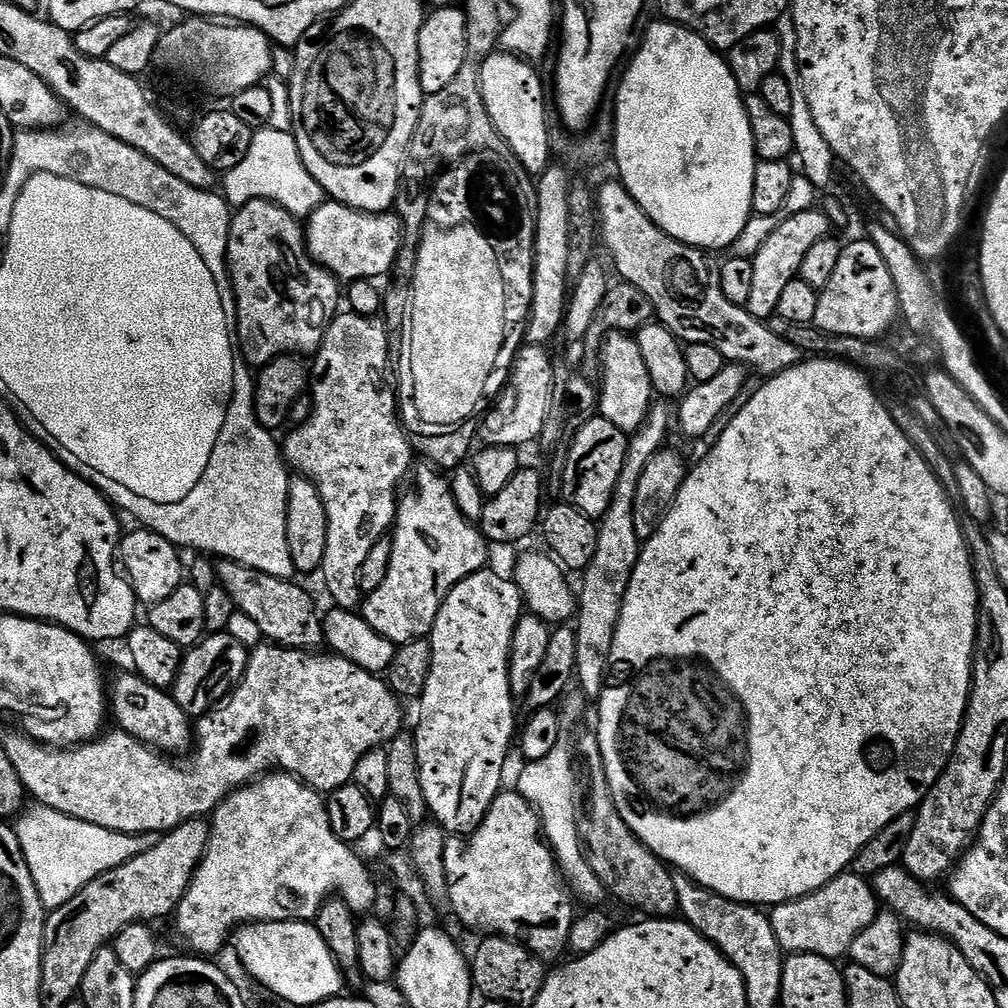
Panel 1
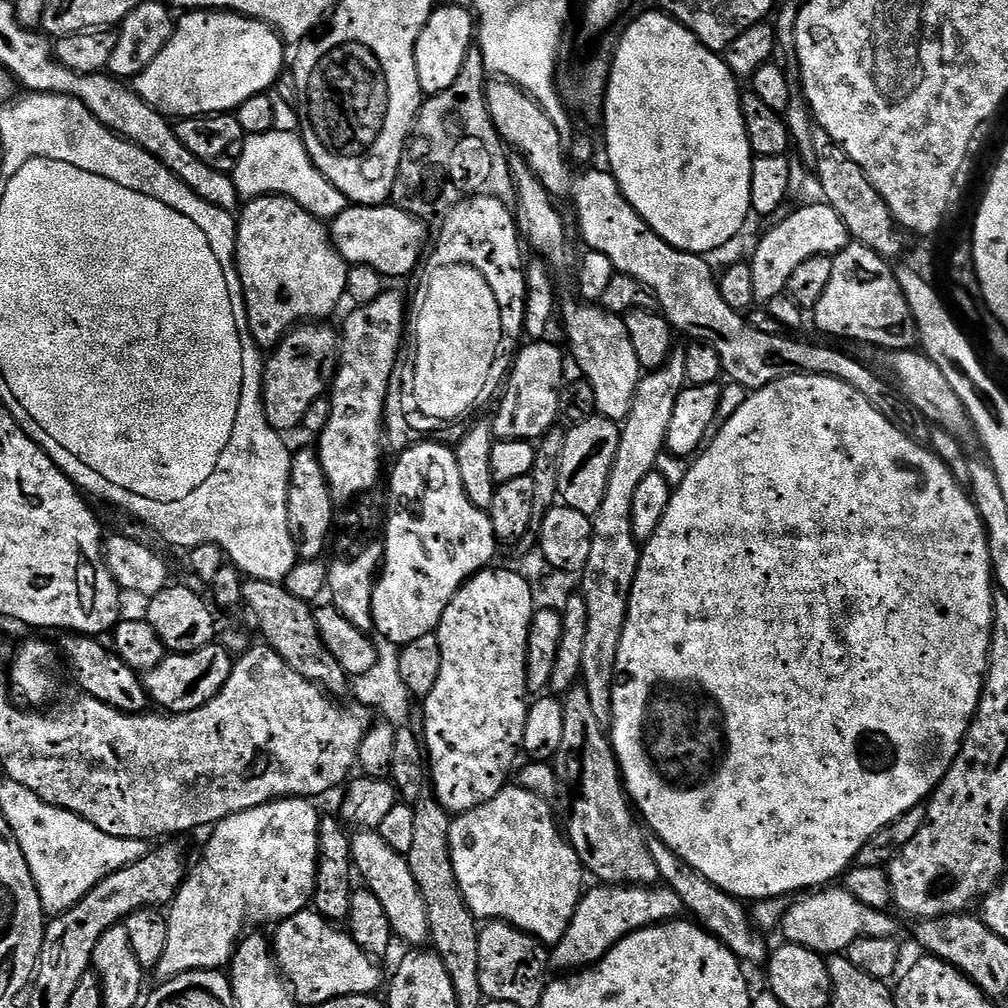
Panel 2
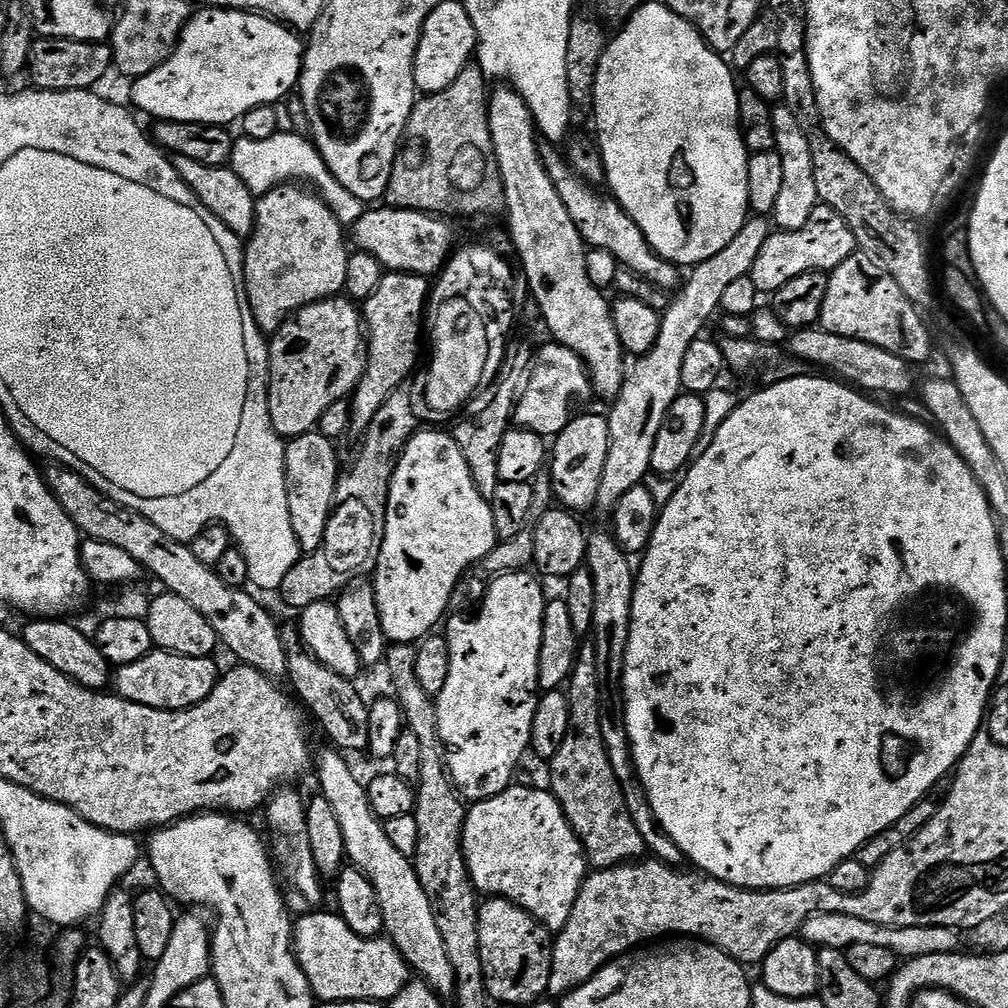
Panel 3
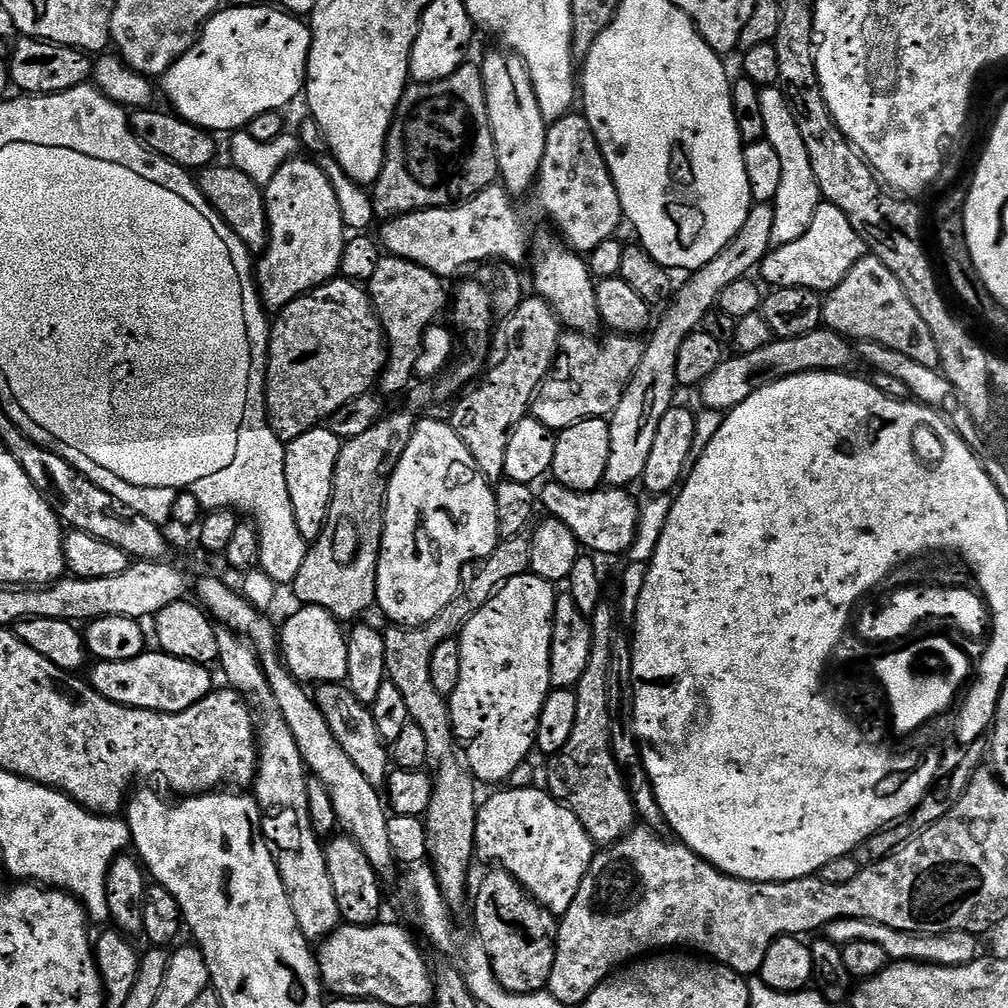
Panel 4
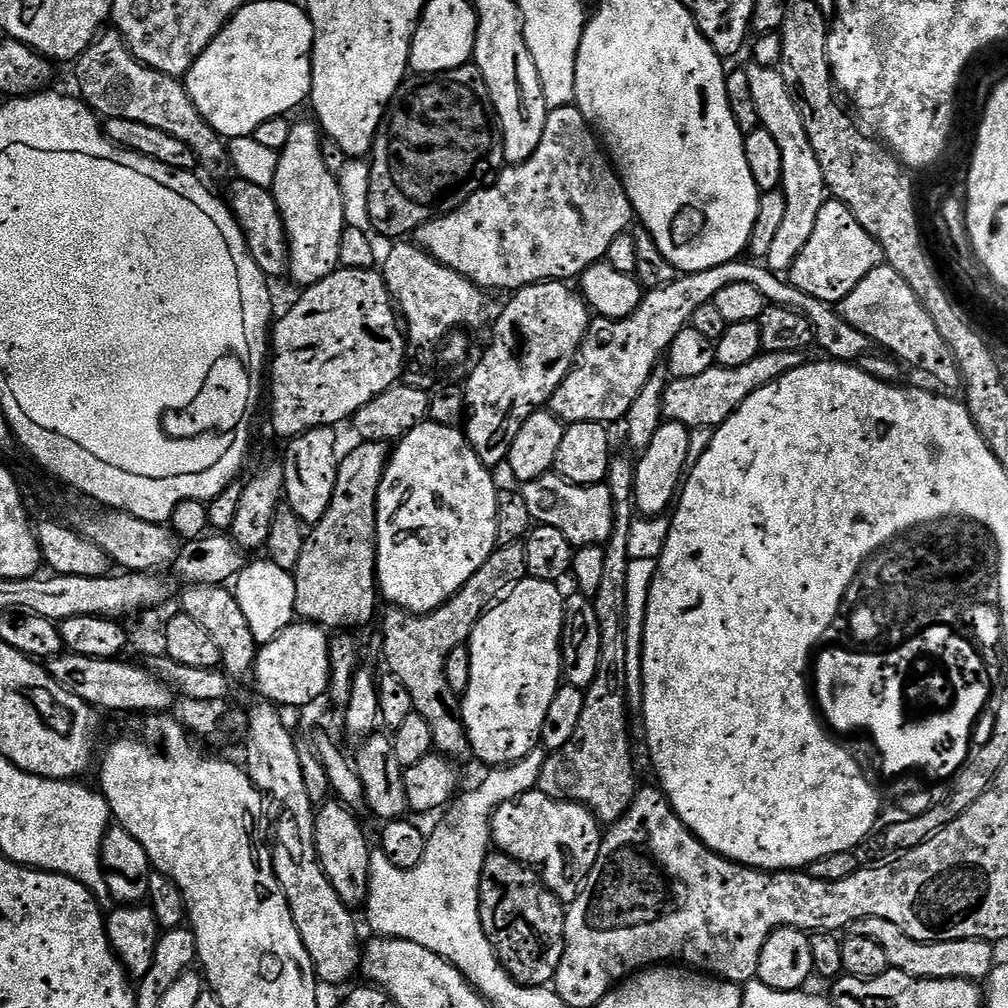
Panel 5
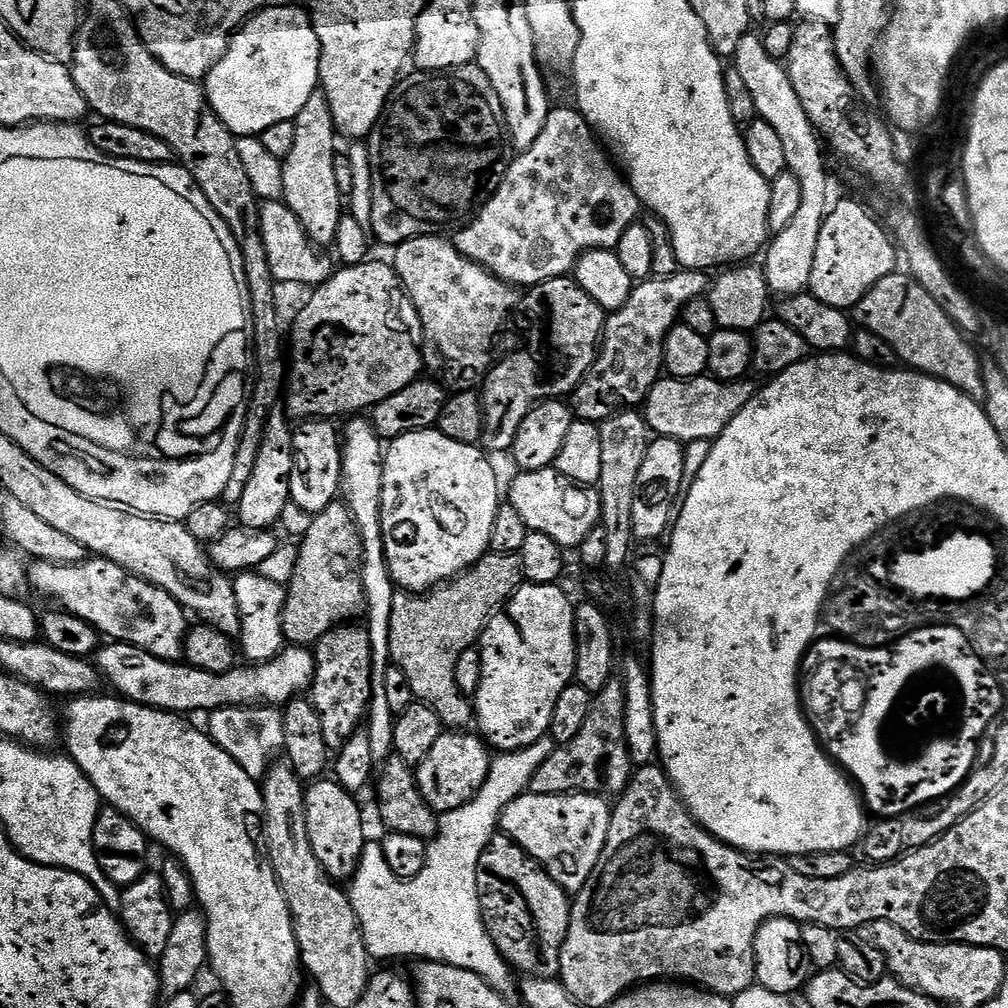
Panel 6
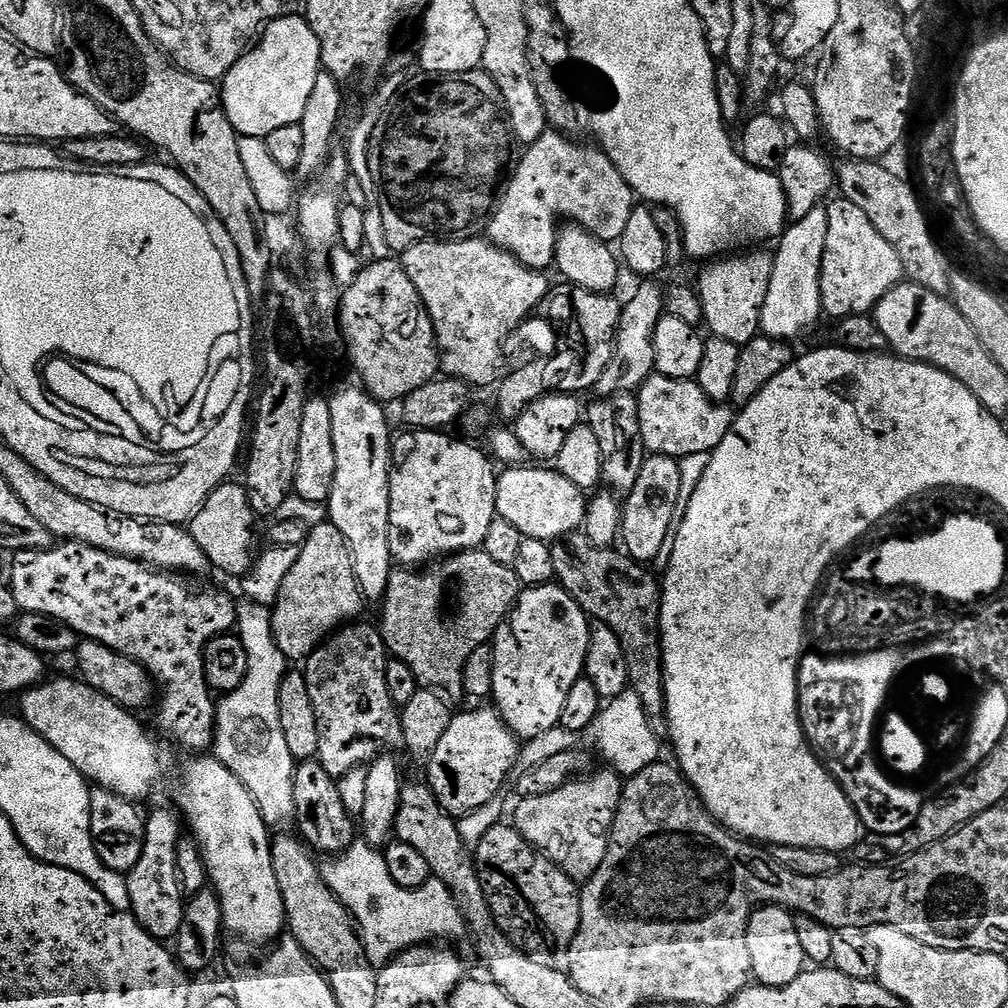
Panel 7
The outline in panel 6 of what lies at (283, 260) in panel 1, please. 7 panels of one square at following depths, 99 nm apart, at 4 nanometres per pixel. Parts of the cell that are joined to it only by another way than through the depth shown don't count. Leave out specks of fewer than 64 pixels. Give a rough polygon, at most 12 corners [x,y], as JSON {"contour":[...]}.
{"contour":[[322,90],[296,115],[284,203],[317,246],[335,245],[338,133]]}

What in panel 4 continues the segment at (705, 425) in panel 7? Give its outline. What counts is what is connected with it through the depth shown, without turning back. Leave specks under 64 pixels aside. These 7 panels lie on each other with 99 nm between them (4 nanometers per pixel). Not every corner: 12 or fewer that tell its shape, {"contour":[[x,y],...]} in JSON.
{"contour":[[827,326],[729,355],[698,386],[727,414],[803,372],[842,372],[854,348]]}

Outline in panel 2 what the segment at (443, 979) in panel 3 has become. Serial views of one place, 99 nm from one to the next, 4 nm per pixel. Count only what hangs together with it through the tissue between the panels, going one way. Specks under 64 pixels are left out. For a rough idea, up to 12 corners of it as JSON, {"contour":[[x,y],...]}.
{"contour":[[379,831],[351,837],[363,887],[382,902],[408,946],[429,939],[408,857]]}

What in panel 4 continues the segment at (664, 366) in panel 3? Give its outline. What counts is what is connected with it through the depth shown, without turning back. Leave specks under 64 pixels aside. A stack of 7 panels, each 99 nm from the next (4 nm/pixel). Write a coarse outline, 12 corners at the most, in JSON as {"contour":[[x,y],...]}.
{"contour":[[774,207],[679,285],[610,417],[604,484],[641,479],[678,392],[678,346],[774,245]]}

